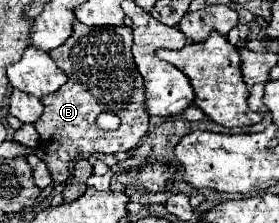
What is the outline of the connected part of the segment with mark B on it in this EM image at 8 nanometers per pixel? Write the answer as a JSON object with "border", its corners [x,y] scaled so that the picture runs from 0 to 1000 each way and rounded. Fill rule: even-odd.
{"border":[[[262,103],[254,166],[176,229],[183,265],[233,318],[240,372],[147,444],[161,498],[125,552],[147,614],[140,668],[161,686],[186,807],[233,821],[240,731],[333,686],[427,686],[498,650],[534,578],[534,507],[520,489],[520,390],[470,247],[470,121],[319,121]],[[391,498],[427,516],[434,570],[369,587],[341,561],[355,507]]]}

